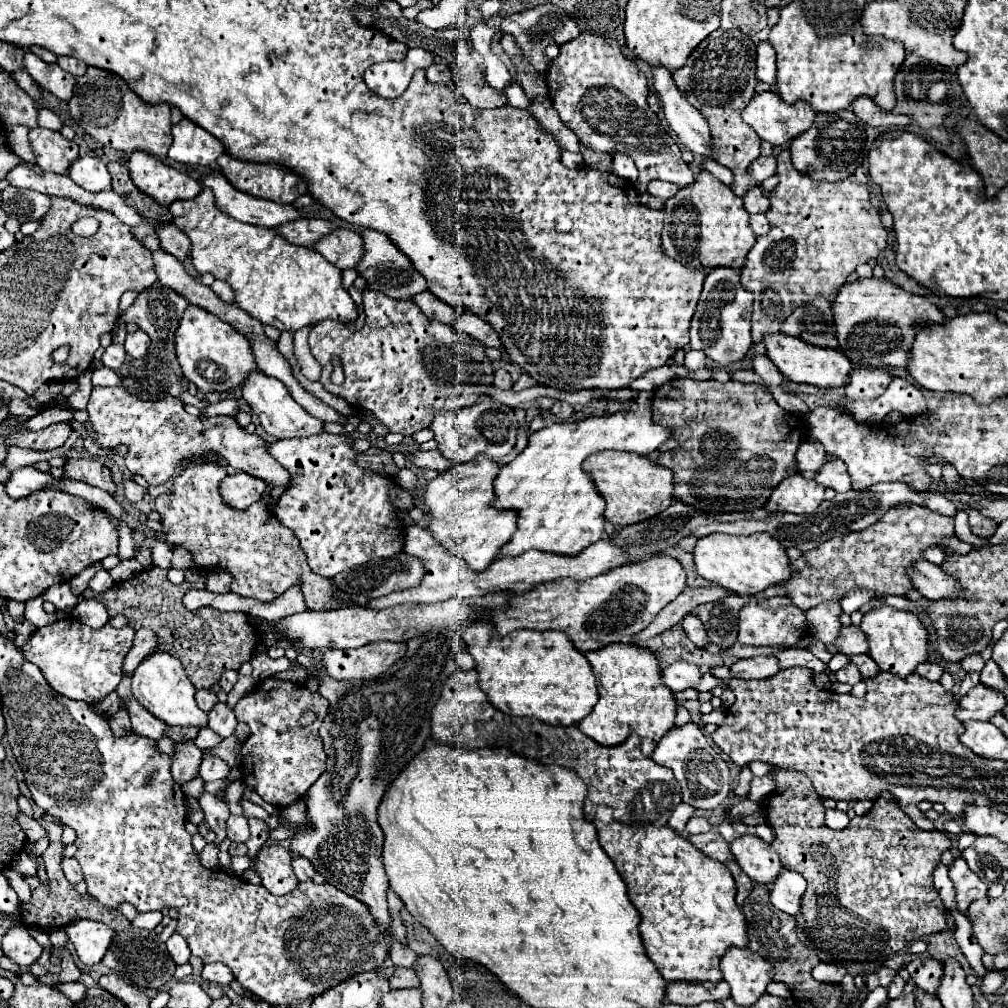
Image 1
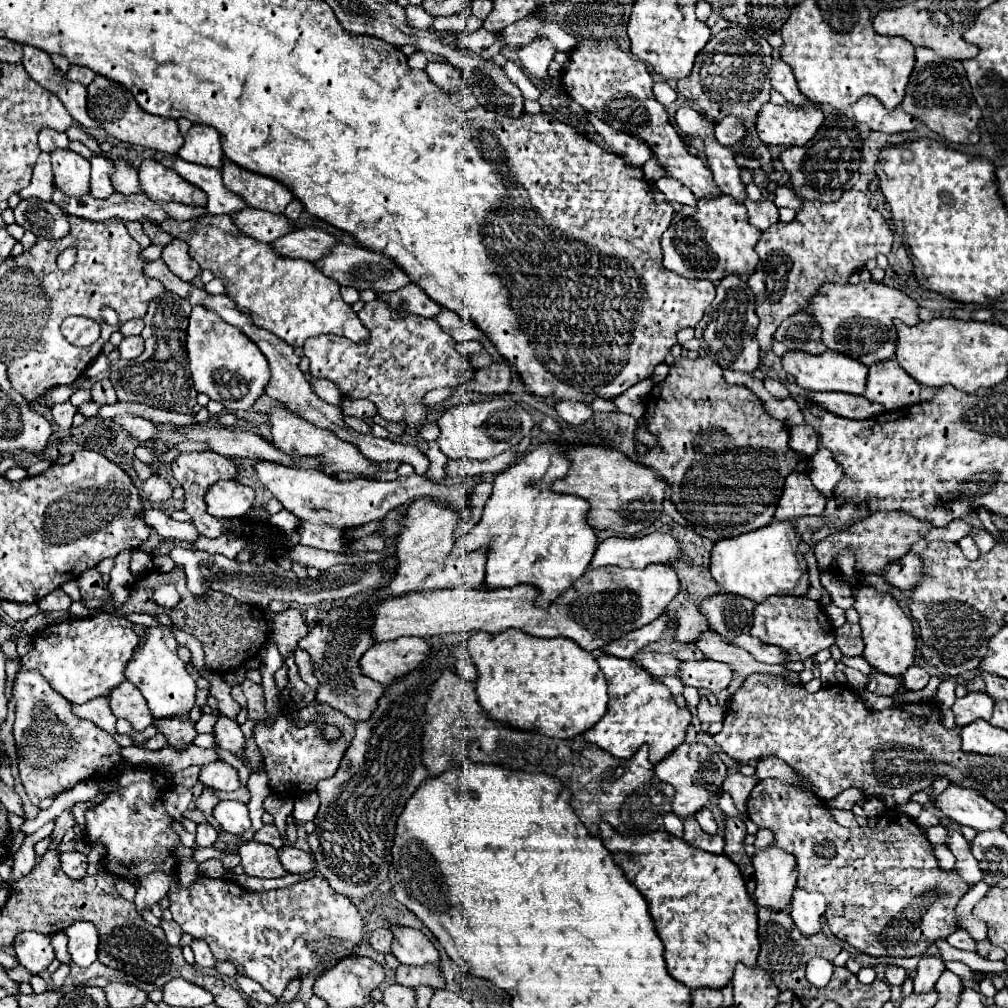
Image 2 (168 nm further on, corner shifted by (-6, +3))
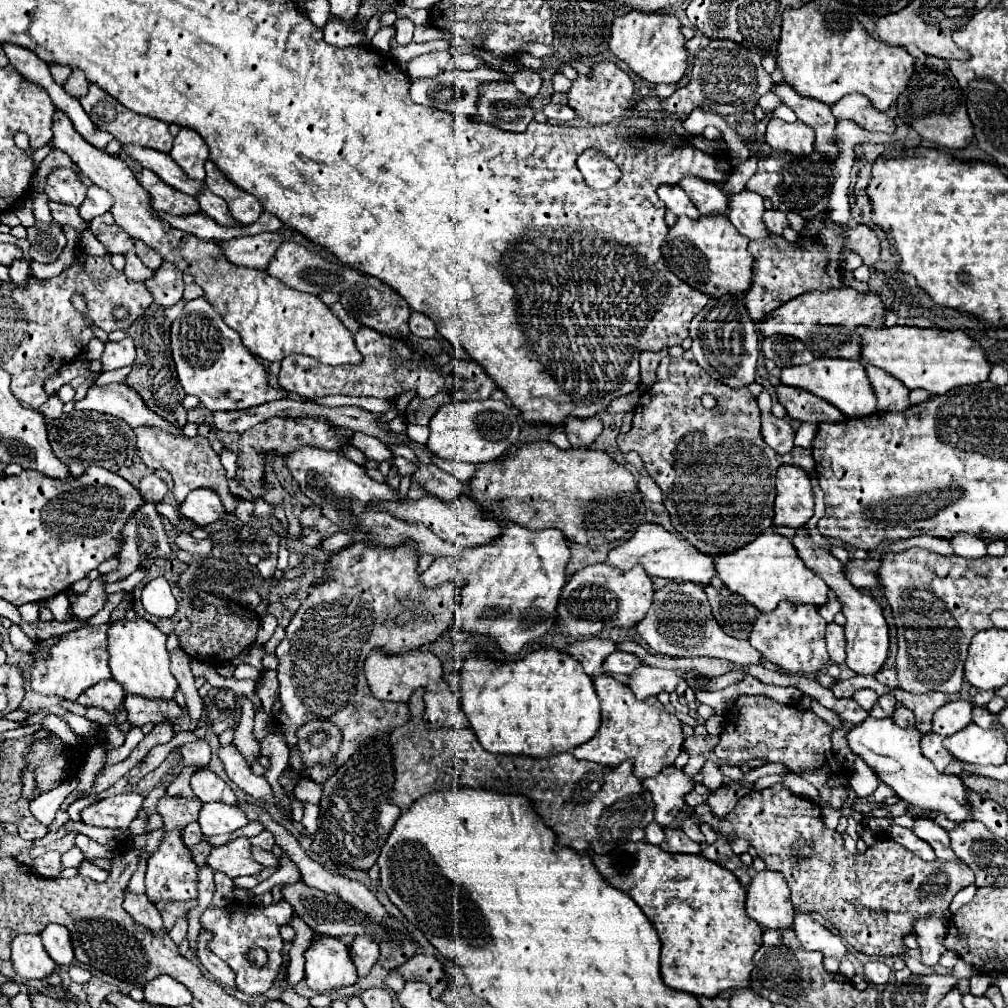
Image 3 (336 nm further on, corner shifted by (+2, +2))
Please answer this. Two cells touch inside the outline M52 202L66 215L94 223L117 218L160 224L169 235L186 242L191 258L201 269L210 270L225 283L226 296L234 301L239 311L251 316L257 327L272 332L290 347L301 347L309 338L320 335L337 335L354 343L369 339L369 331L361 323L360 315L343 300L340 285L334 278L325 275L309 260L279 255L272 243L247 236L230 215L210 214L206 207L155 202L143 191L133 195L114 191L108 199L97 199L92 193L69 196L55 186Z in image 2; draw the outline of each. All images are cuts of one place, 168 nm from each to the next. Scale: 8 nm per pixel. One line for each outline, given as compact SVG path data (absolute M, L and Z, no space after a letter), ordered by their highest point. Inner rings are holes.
M55 186L52 193L52 202L59 205L66 215L77 216L78 219L86 219L94 221L94 223L108 220L109 218L117 218L125 221L139 221L141 223L146 220L151 223L161 224L166 217L172 217L174 220L186 221L208 213L206 207L189 206L177 202L155 202L149 199L143 191L133 195L121 195L120 192L114 191L108 196L108 199L97 199L92 196L92 193L85 193L80 197L69 196Z
M205 213L186 221L166 217L160 226L169 235L186 242L191 258L198 262L201 269L210 270L225 283L226 296L234 301L239 311L251 316L257 327L272 332L278 339L290 344L290 347L301 347L309 338L320 335L337 335L354 343L369 339L369 331L361 323L360 315L353 311L351 304L343 300L340 285L334 278L325 275L309 260L279 255L272 243L260 242L247 236L230 215Z

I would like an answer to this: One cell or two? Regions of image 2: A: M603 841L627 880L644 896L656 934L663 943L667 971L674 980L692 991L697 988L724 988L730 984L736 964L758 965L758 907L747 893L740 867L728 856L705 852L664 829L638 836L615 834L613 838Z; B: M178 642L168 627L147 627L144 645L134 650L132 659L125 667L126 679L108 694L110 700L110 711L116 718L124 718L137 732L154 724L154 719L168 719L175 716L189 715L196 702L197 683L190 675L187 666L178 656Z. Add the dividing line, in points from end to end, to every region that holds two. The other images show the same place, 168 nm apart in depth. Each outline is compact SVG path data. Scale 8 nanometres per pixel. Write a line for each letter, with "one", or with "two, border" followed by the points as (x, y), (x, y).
A: one
B: two, border (126, 679), (138, 689), (154, 718)

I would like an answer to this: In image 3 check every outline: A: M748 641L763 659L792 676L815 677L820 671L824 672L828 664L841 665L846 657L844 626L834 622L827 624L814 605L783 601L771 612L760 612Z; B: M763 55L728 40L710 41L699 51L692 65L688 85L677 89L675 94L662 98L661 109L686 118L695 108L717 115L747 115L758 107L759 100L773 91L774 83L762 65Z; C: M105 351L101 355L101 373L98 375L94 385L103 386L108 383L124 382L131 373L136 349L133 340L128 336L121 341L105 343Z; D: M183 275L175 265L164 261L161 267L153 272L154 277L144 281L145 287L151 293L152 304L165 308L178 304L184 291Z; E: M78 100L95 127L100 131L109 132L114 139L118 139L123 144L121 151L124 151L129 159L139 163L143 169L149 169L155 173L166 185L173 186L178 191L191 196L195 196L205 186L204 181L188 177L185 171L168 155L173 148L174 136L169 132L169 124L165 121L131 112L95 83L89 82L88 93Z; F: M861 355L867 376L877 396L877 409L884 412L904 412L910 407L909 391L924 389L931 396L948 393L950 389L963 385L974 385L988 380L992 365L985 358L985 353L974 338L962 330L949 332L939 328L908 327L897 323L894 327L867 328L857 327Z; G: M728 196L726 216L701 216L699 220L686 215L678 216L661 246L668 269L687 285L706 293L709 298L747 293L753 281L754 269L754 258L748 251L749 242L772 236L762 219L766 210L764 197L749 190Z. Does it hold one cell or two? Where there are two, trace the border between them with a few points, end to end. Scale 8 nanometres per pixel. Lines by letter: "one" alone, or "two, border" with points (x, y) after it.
A: two, border (828, 624), (823, 635), (830, 663)
B: one
C: two, border (131, 366), (126, 365), (101, 372)
D: one
E: two, border (123, 144), (138, 143), (142, 146), (167, 153)
F: two, border (864, 365), (872, 364), (882, 368), (910, 389)
G: two, border (726, 215), (728, 220), (750, 240)

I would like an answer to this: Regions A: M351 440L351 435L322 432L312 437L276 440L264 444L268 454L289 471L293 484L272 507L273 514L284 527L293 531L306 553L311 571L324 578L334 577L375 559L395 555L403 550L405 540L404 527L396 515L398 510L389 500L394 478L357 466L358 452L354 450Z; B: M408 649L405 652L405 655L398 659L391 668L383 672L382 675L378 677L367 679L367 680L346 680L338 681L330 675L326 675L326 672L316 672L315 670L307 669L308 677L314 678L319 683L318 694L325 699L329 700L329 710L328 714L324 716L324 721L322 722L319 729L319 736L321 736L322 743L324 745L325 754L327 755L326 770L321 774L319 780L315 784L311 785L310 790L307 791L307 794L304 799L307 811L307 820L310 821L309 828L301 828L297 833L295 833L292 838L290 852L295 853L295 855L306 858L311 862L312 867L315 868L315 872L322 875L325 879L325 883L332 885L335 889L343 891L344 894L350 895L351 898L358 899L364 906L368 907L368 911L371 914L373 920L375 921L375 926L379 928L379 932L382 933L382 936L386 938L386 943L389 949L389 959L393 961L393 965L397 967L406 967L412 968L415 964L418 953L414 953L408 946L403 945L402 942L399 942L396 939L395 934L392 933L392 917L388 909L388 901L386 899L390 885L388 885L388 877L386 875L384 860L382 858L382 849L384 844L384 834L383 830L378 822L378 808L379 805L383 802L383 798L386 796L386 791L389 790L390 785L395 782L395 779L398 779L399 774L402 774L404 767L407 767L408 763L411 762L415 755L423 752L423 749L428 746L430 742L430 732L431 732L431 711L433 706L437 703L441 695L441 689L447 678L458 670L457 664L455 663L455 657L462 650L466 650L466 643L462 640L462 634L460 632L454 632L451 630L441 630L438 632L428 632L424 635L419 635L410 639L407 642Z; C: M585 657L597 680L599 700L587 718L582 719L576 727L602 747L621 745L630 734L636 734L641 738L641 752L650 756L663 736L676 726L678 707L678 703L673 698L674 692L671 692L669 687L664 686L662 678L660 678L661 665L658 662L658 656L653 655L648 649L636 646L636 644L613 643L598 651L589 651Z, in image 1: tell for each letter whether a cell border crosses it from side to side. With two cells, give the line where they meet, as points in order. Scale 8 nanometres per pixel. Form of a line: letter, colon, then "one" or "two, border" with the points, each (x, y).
A: one
B: one
C: one

